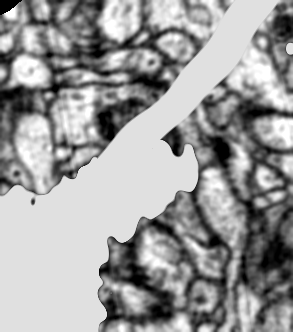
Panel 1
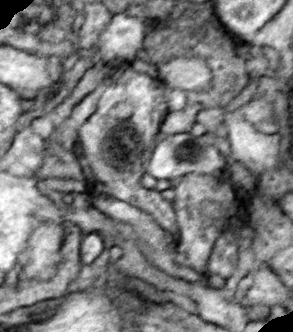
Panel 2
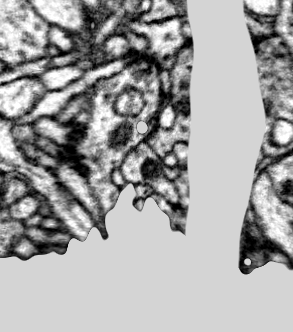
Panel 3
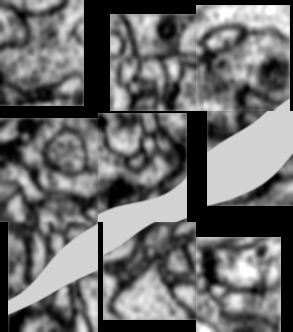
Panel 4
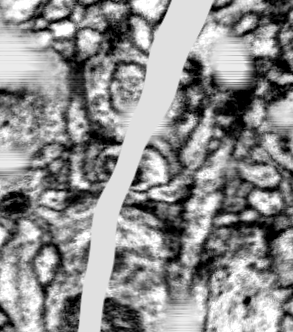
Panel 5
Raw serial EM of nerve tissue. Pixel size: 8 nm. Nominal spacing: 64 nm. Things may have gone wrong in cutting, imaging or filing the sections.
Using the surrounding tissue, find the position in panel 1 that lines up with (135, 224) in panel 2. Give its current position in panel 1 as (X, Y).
(215, 198)

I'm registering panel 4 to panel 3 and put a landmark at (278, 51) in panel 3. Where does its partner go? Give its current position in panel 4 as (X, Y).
(8, 47)

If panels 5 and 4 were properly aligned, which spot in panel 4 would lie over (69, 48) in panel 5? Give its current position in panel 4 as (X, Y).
(0, 97)

